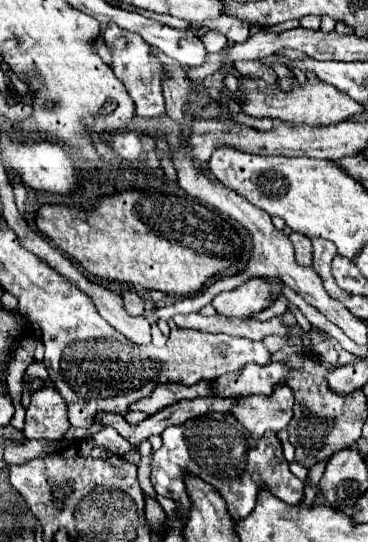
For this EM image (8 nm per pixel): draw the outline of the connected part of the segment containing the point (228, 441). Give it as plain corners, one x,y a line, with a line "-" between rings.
180,424
166,428
162,440
164,446
152,454
152,484
158,494
178,502
184,510
192,506
186,492
186,476
198,476
208,482
226,500
232,520
242,520
254,510
260,484
266,484
272,494
290,506
298,506
304,498
304,482
290,472
274,432
254,442
246,430
236,436
186,436
186,424

